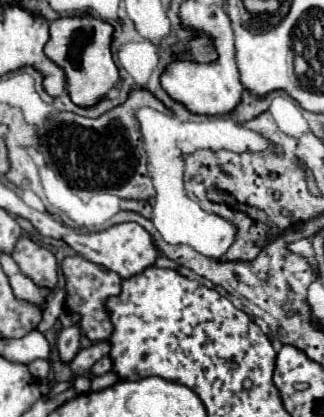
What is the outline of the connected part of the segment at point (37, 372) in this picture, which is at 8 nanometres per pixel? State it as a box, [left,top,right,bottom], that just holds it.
[28,360,48,380]

